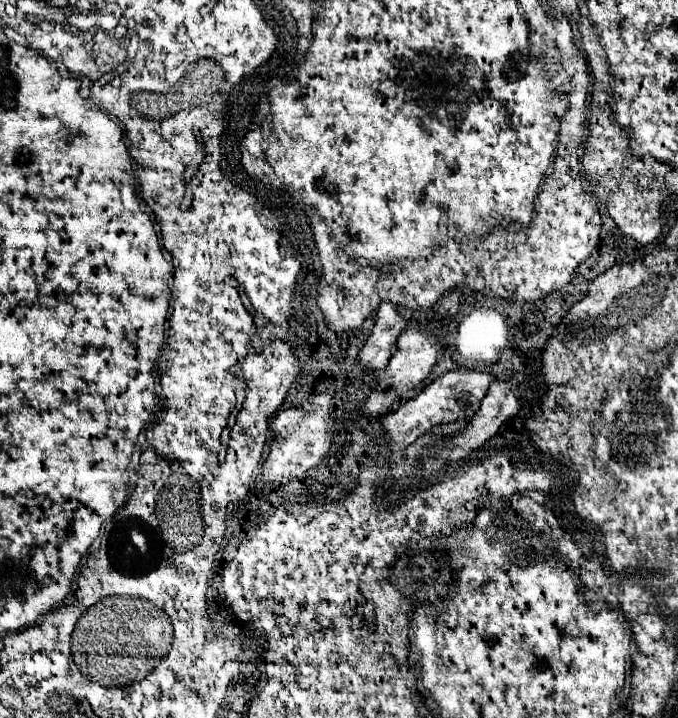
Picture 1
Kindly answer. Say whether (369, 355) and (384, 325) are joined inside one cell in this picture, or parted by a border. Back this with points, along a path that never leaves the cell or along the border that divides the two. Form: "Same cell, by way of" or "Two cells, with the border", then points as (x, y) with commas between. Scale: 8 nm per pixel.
Same cell, by way of (377, 331)

